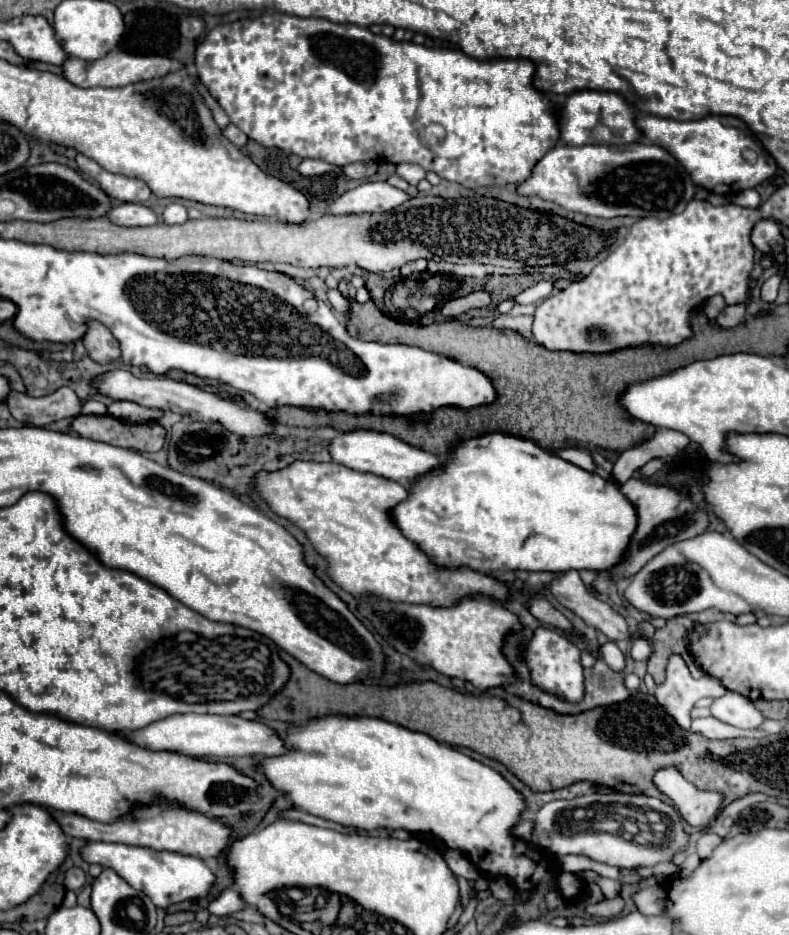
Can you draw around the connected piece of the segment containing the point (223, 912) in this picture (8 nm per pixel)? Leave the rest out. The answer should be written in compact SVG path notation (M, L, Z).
M227 887L217 899L213 899L209 903L209 913L217 915L217 917L227 917L227 915L233 915L233 913L241 911L245 905L247 903L243 901L241 893L235 887Z

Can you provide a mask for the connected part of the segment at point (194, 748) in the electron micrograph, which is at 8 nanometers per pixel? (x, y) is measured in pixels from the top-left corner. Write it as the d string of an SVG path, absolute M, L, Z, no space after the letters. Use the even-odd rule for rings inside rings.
M171 715L163 721L147 725L147 729L137 729L127 739L137 745L155 751L179 751L185 755L209 755L209 757L281 757L287 753L281 733L271 729L261 721L249 721L243 717L223 717L223 715Z

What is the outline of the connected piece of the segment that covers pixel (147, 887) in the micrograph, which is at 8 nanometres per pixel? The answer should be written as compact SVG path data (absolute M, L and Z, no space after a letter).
M87 843L87 847L81 849L81 855L87 863L99 863L101 867L113 869L131 887L147 893L155 907L161 909L167 909L173 903L207 897L215 883L213 871L201 859L169 851L153 851L147 847L131 847L121 843Z

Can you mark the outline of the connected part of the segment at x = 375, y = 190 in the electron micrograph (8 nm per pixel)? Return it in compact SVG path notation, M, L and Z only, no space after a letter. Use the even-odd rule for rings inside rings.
M375 181L375 183L363 183L347 193L343 193L333 205L333 215L365 215L365 213L385 213L401 203L409 201L411 197L391 187L387 181Z

